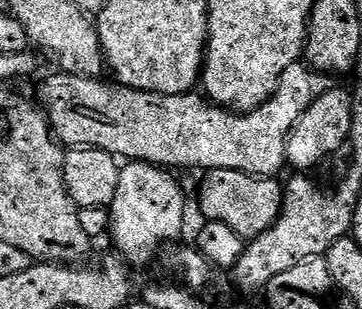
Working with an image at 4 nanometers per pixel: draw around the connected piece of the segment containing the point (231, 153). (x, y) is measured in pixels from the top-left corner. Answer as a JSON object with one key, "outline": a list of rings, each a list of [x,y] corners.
{"outline":[[[304,60],[291,63],[291,67],[287,67],[287,71],[283,73],[283,79],[279,83],[279,87],[271,95],[271,99],[267,99],[267,103],[263,103],[255,111],[250,113],[235,113],[231,109],[222,109],[220,105],[213,104],[212,101],[206,99],[200,92],[190,91],[180,93],[179,95],[163,95],[162,93],[144,93],[138,89],[126,89],[120,84],[112,83],[108,85],[105,79],[95,77],[80,77],[74,73],[54,72],[54,77],[49,77],[41,85],[41,101],[40,108],[44,109],[45,116],[49,118],[49,128],[53,131],[53,136],[61,142],[62,146],[72,147],[75,149],[98,149],[99,151],[107,151],[112,153],[118,159],[124,159],[126,162],[145,161],[149,165],[158,167],[168,167],[170,170],[177,169],[201,169],[200,171],[208,171],[210,169],[222,169],[223,171],[239,171],[246,173],[252,177],[272,177],[278,176],[277,172],[281,168],[286,168],[287,158],[289,155],[289,137],[293,134],[295,123],[299,123],[299,119],[311,107],[311,103],[315,103],[315,99],[319,99],[323,95],[330,93],[335,88],[335,81],[328,73],[318,73],[312,69]]]}

